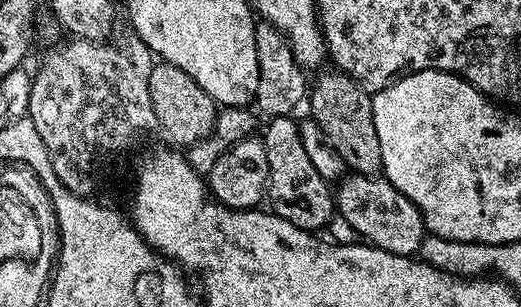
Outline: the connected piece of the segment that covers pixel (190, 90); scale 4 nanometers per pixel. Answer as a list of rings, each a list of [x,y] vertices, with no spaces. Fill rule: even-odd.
[[[157,61],[154,64],[153,68],[148,68],[147,74],[157,127],[165,130],[166,137],[173,145],[181,145],[177,143],[188,145],[203,141],[213,132],[213,126],[217,123],[219,104],[196,81],[187,77],[183,69],[164,61]]]

